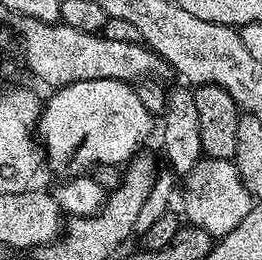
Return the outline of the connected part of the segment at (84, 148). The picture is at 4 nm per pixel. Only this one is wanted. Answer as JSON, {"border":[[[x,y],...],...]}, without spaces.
{"border":[[[83,80],[82,82],[73,82],[69,86],[62,86],[54,89],[53,94],[47,101],[42,105],[41,108],[41,121],[39,123],[39,142],[43,147],[44,157],[58,170],[61,176],[69,175],[84,175],[86,172],[92,171],[98,166],[114,166],[120,167],[122,164],[128,163],[130,159],[134,157],[142,149],[141,146],[145,142],[145,137],[149,134],[149,129],[152,128],[153,122],[155,126],[154,115],[149,114],[147,108],[143,106],[142,101],[139,100],[139,96],[136,95],[135,89],[130,83],[120,82],[119,80]]]}

